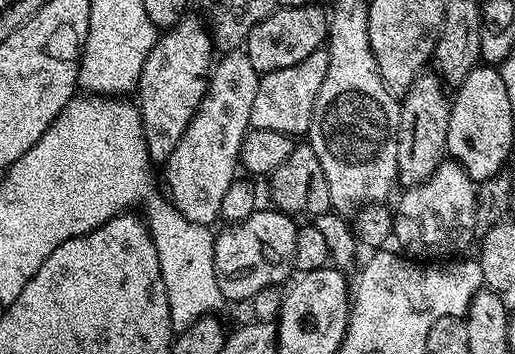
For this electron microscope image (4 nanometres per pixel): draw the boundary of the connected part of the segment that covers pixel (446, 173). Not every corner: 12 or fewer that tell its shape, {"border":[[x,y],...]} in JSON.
{"border":[[445,159],[394,205],[392,231],[413,259],[468,245],[472,178]]}

